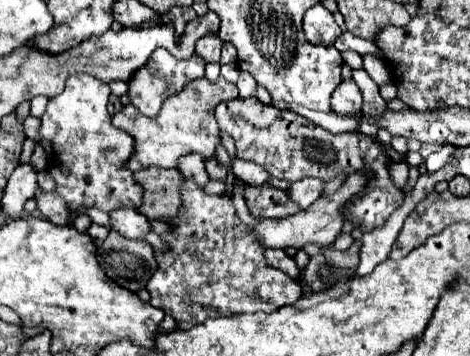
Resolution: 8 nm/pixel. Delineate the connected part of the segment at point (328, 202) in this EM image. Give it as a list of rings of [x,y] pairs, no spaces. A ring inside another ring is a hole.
[[[355,172],[353,176],[347,176],[347,180],[341,184],[341,188],[333,194],[333,196],[321,196],[319,200],[315,200],[311,204],[311,208],[305,208],[305,210],[299,210],[297,214],[293,216],[287,216],[287,218],[261,218],[257,222],[255,228],[251,228],[251,232],[255,234],[255,238],[259,240],[261,246],[265,248],[303,248],[305,244],[319,244],[319,246],[329,246],[333,244],[333,240],[337,238],[337,234],[341,232],[341,226],[343,226],[343,214],[341,214],[341,208],[343,204],[357,192],[361,192],[365,184],[365,178],[361,176],[361,172]]]

